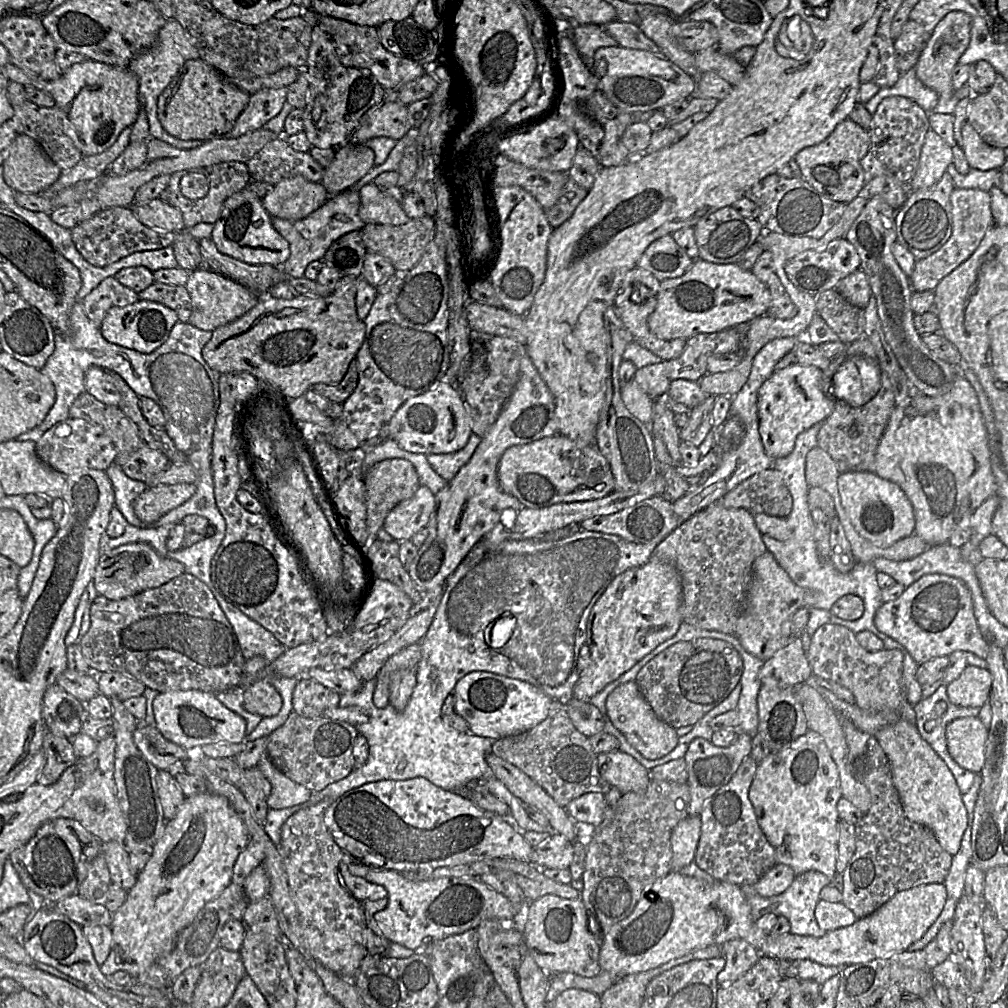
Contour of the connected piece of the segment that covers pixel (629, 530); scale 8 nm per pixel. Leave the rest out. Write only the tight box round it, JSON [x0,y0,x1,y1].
[579,496,682,545]

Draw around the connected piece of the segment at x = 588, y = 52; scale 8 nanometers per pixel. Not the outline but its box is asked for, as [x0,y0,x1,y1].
[573,24,619,71]

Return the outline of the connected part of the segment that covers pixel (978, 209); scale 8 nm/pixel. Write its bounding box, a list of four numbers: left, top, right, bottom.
[909,188,995,292]

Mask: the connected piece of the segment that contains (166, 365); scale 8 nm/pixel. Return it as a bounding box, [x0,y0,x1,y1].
[16,301,286,664]

